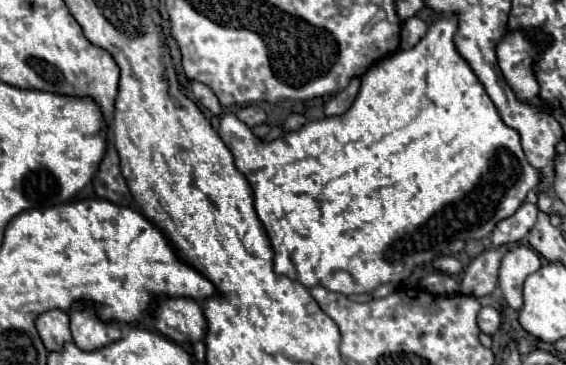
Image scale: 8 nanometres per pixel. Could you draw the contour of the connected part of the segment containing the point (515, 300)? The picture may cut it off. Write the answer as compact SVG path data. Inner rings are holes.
M520 246L504 254L498 284L506 302L514 310L520 310L522 306L522 284L526 276L536 272L538 268L540 268L540 256L530 246Z

